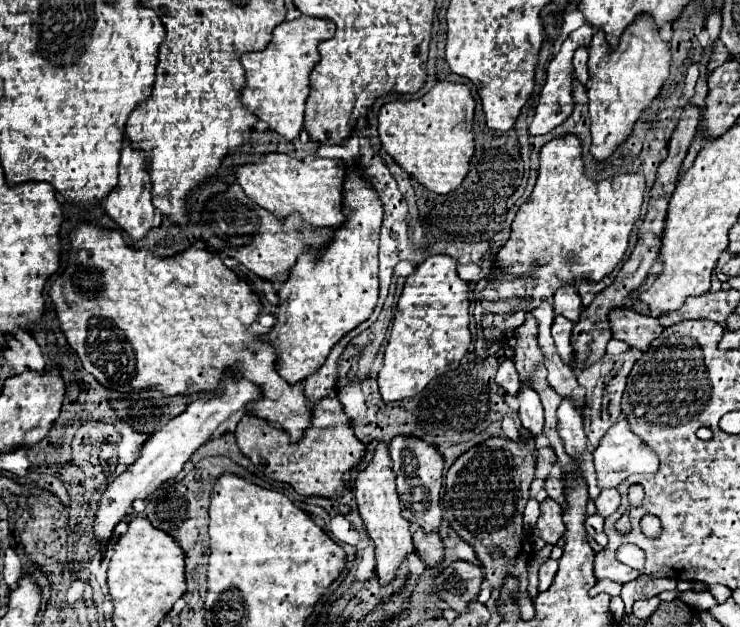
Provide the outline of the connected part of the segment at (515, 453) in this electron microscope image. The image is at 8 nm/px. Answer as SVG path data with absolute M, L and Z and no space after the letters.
M489 438L487 442L473 446L469 452L459 456L459 460L449 468L445 476L445 496L443 496L443 514L449 520L451 528L469 542L479 554L479 562L485 570L485 578L491 582L493 592L503 586L505 576L513 576L519 582L527 584L527 558L523 552L529 536L523 528L523 510L529 500L529 484L535 476L535 442L519 440L511 442L507 438Z

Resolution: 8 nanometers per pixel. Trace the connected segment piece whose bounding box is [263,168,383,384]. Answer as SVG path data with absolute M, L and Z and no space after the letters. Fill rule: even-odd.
M361 168L349 170L345 180L345 216L347 222L335 230L335 236L323 256L313 260L311 252L305 252L289 280L279 290L279 314L277 324L263 336L277 350L277 372L289 384L305 380L317 372L331 348L353 328L365 322L379 296L379 230L383 220L383 208L377 192L371 188Z

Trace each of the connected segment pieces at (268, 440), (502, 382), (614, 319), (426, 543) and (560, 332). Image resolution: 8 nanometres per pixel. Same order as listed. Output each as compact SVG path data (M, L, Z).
M323 398L319 404L313 406L313 422L297 444L291 444L289 436L279 428L273 428L269 422L251 414L245 414L241 418L235 436L241 452L267 478L291 484L295 492L299 492L301 496L323 496L323 498L343 496L345 490L343 474L355 468L365 456L365 444L355 438L339 398Z
M505 360L505 362L499 366L499 372L497 372L497 376L495 376L495 382L497 382L499 388L505 390L505 394L517 396L517 390L521 390L521 382L519 382L519 376L517 376L515 362L513 362L513 360Z
M633 308L613 310L609 318L613 338L627 342L631 348L637 348L641 352L645 352L645 348L649 348L649 344L663 332L663 326L657 318L639 314Z
M417 528L413 532L413 542L415 542L415 548L417 548L417 554L421 556L421 560L435 568L443 562L445 558L445 546L443 546L443 540L439 538L437 532L423 532L421 528Z
M557 316L555 322L553 322L553 328L551 328L553 338L555 338L557 352L559 352L561 360L563 360L567 366L569 366L569 364L573 362L573 358L575 358L575 352L573 352L573 348L571 348L571 330L573 330L573 326L575 326L575 324L569 322L567 318Z

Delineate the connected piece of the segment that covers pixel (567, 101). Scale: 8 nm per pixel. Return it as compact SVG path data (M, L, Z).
M583 24L579 30L571 32L567 36L567 40L563 42L559 54L549 64L549 68L547 68L547 84L541 90L541 98L539 98L537 106L535 106L535 116L533 116L533 122L529 126L531 134L547 134L547 132L555 130L559 124L563 124L571 116L573 104L575 104L573 96L571 96L571 92L573 92L573 86L571 86L571 82L573 82L573 64L571 64L571 60L573 60L573 54L575 54L575 50L579 46L589 48L593 34L595 34L595 30L589 24Z

